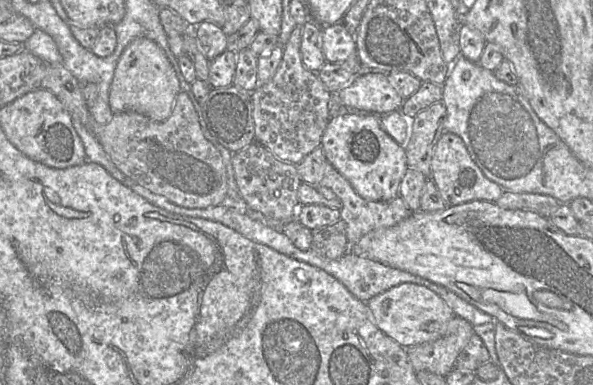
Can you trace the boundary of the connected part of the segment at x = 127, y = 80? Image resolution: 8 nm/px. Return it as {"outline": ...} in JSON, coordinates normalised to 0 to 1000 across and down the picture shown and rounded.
{"outline":[[[233,96],[212,122],[197,161],[184,234],[184,273],[192,296],[223,288],[260,314],[278,314],[302,239],[302,205],[273,125],[258,104]]]}

